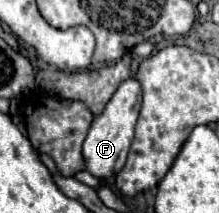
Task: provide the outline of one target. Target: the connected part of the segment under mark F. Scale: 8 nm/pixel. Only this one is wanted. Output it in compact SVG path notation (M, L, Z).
M131 76L117 88L113 98L105 106L103 114L99 114L93 120L93 124L89 128L89 134L85 138L85 144L83 144L83 158L85 158L87 170L95 178L109 180L109 178L113 178L121 172L121 168L127 160L129 146L133 142L133 130L135 130L135 122L139 118L141 100L143 100L143 90L139 88L139 80L135 80L135 76Z

